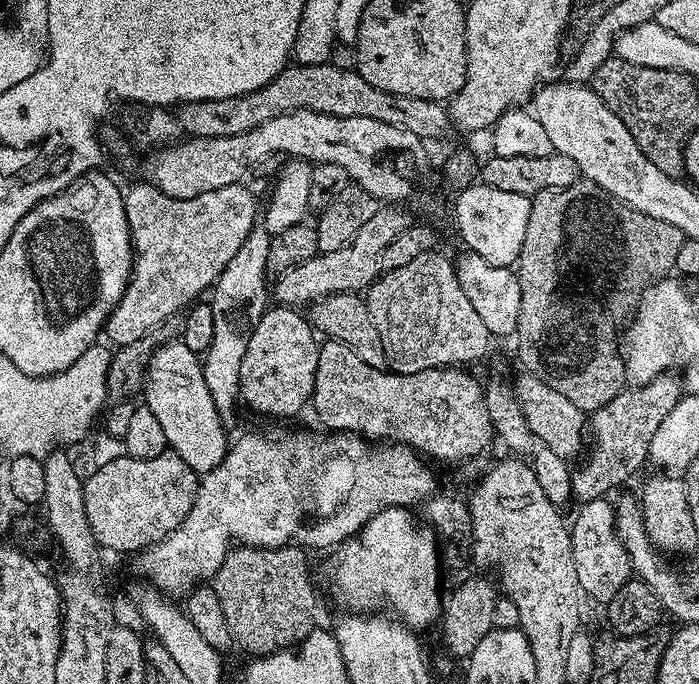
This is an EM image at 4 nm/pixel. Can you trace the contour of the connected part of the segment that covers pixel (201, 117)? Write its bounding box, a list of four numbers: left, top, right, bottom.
[178,63,450,142]

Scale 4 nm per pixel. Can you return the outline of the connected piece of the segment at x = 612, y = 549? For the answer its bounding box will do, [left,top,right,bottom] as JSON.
[571,499,633,602]

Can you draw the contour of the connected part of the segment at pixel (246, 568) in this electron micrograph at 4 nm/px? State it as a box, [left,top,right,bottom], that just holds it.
[210,546,316,657]

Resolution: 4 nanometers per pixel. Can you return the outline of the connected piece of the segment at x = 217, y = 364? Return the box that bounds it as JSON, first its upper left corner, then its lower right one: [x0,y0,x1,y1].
[202,210,272,418]

